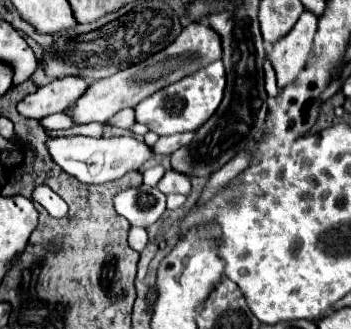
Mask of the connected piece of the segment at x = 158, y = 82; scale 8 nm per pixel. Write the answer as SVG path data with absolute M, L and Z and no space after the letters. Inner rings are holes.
M189 23L179 37L165 47L163 51L151 55L149 59L145 59L143 63L131 65L111 77L99 79L95 81L77 101L73 107L67 109L67 113L77 121L77 123L91 123L91 121L99 121L105 123L109 121L117 111L125 109L125 107L135 107L139 101L143 101L145 97L153 95L155 91L183 79L185 75L191 75L193 71L199 71L203 67L207 67L209 63L221 59L223 55L223 45L221 45L221 37L217 35L215 29L211 29L207 23Z

